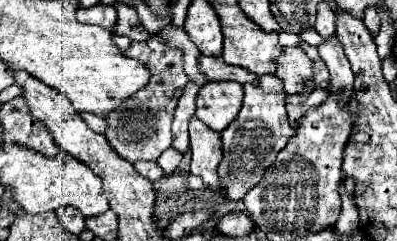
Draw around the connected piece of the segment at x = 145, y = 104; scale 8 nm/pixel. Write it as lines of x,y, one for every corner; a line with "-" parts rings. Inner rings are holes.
152,36
146,42
132,42
130,48
124,50
122,54
140,60
150,70
150,80
146,88
140,88
134,96
130,96
130,100
124,100
122,106
110,112
106,140
118,156
122,156
132,164
138,160
154,162
172,144
170,126
172,126
174,110
188,82
182,68
182,52
178,48
166,46
158,36

